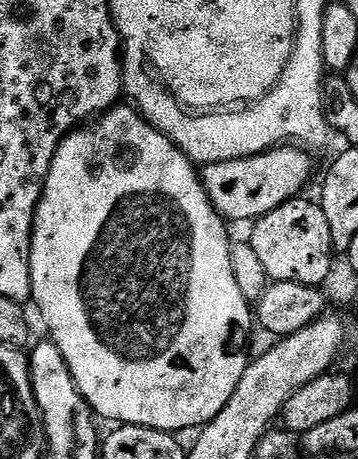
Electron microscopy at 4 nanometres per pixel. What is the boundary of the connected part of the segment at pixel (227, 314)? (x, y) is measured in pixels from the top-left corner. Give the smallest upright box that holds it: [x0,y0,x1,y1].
[31,103,253,435]

